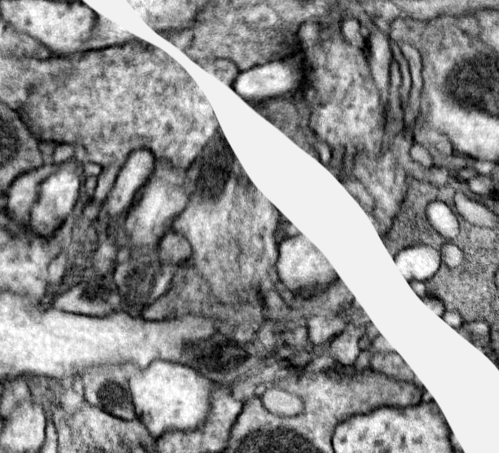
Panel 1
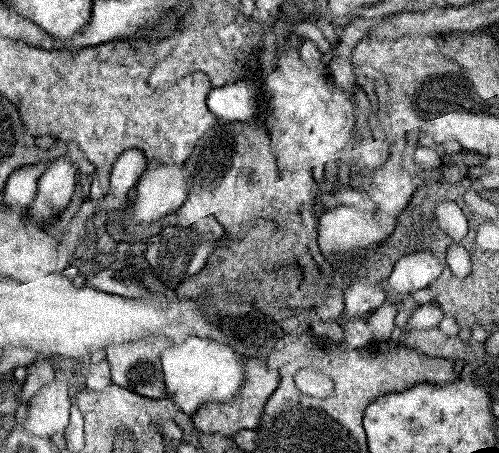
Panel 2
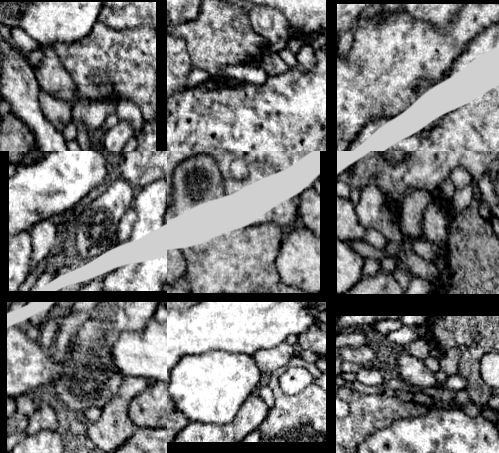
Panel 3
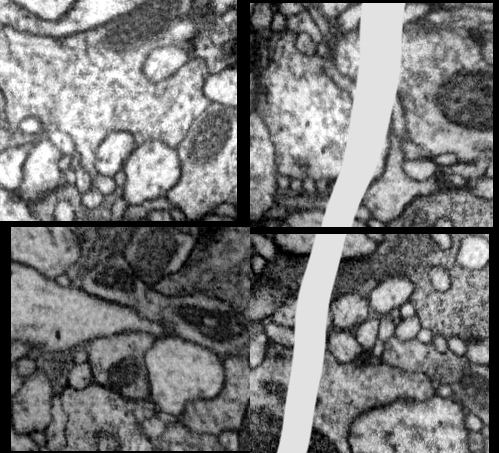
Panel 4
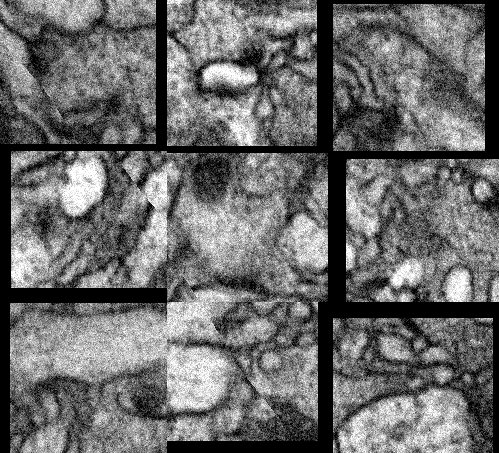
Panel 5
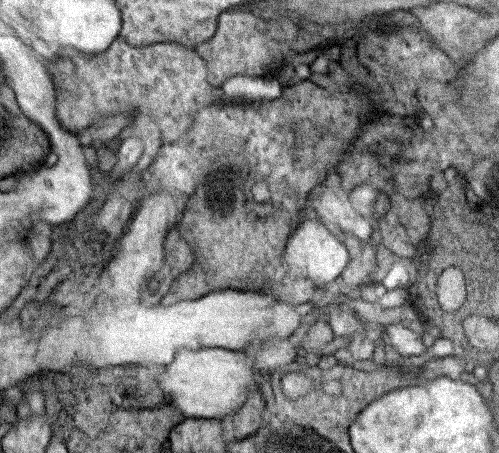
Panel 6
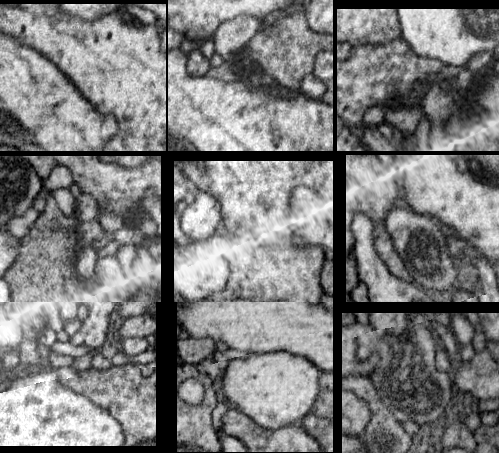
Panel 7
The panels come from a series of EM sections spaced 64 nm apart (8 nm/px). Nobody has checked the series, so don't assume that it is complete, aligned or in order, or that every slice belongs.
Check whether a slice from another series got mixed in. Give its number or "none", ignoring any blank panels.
none

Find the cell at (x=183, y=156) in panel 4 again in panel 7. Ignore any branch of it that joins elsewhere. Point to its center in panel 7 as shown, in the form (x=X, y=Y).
(x=281, y=271)

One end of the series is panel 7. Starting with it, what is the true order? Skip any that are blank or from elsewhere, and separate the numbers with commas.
7, 3, 6, 5, 1, 2, 4

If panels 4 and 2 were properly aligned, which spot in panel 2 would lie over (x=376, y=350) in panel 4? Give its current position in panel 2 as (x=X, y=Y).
(x=393, y=335)

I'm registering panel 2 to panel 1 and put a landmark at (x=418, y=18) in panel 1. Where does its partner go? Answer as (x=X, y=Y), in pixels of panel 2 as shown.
(x=382, y=41)

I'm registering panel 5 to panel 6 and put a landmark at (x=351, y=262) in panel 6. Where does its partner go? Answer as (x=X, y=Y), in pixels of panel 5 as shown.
(x=358, y=261)

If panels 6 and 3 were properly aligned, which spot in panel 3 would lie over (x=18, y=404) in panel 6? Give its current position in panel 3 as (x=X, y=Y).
(x=29, y=411)

